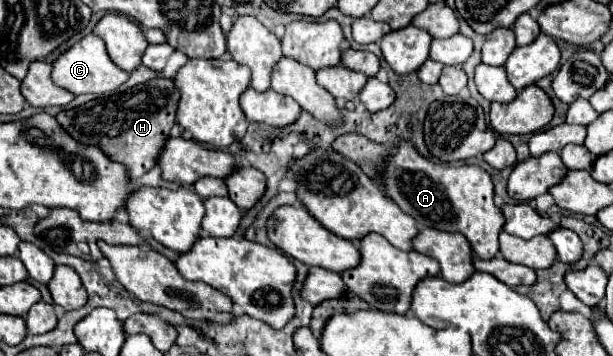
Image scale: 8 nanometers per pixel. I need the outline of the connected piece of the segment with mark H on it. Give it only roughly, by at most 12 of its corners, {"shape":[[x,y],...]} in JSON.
{"shape":[[155,78],[55,118],[123,164],[133,186],[175,124],[173,80]]}

